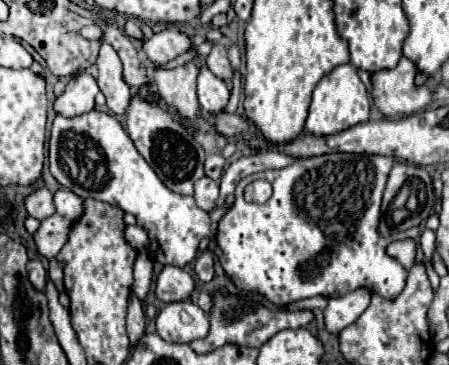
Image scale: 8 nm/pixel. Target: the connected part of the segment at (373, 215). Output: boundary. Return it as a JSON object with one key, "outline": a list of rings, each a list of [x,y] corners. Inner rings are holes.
{"outline":[[[323,154],[307,160],[295,160],[279,170],[265,170],[245,176],[235,188],[235,204],[219,222],[217,242],[221,248],[221,266],[231,280],[243,288],[263,294],[267,300],[279,306],[293,304],[297,300],[313,296],[343,296],[355,288],[371,288],[373,294],[383,298],[395,298],[407,280],[405,268],[385,254],[385,248],[393,240],[417,238],[419,226],[391,236],[379,232],[381,196],[387,176],[395,164],[395,158],[375,154]],[[253,180],[267,180],[273,186],[273,196],[263,204],[253,204],[243,198],[243,190]]]}

